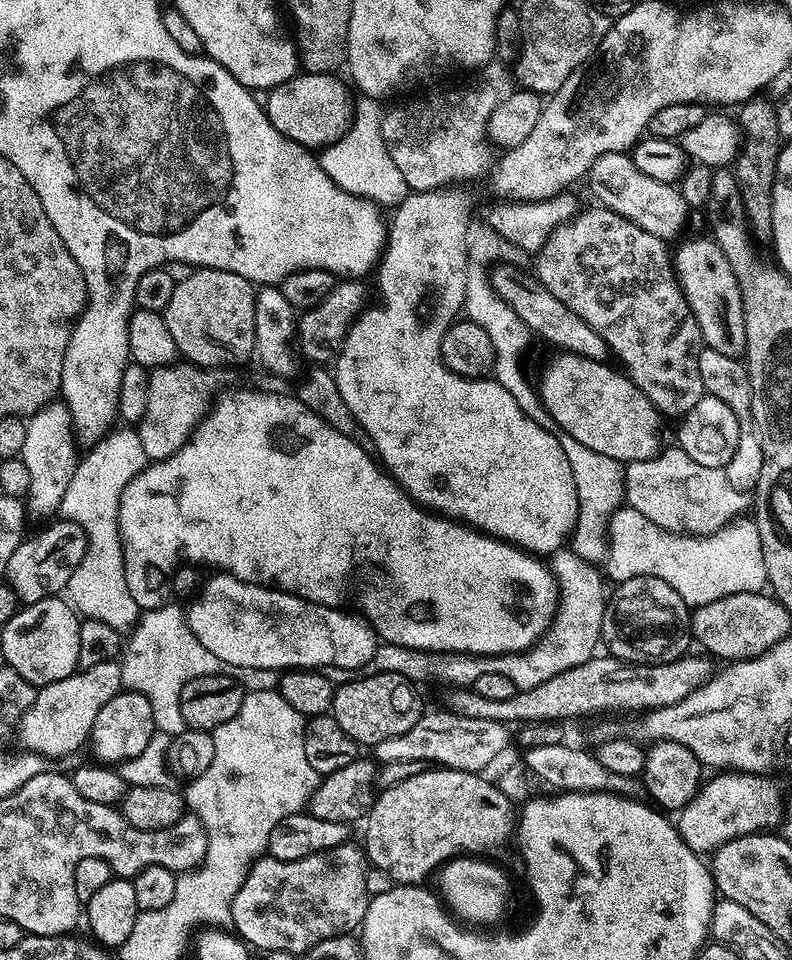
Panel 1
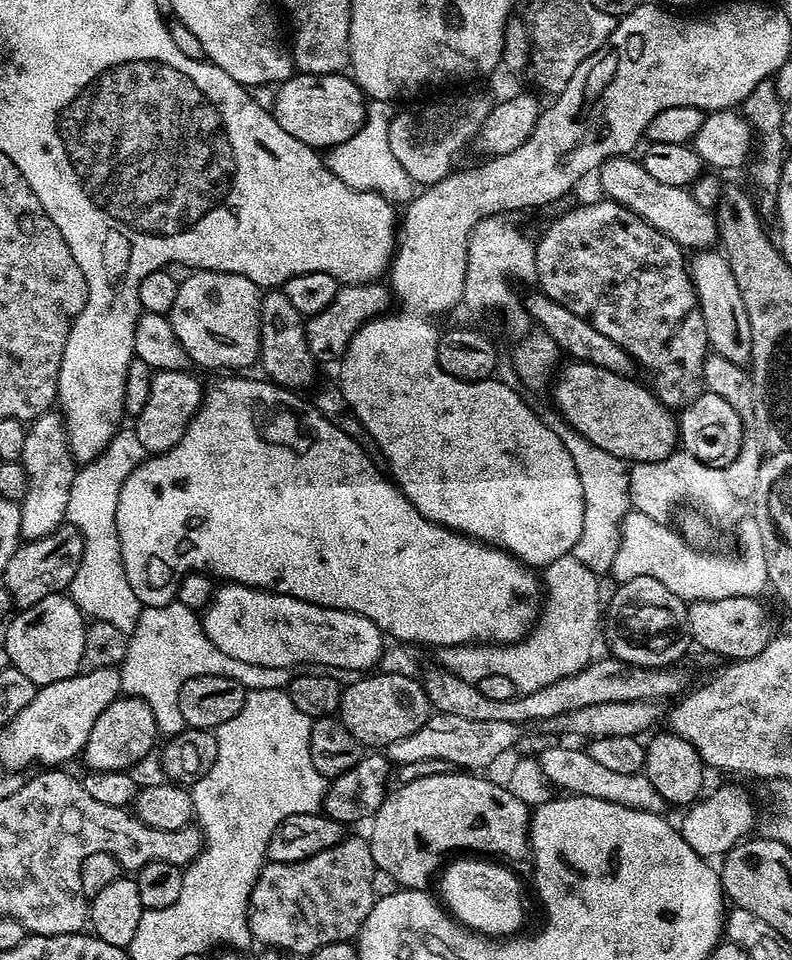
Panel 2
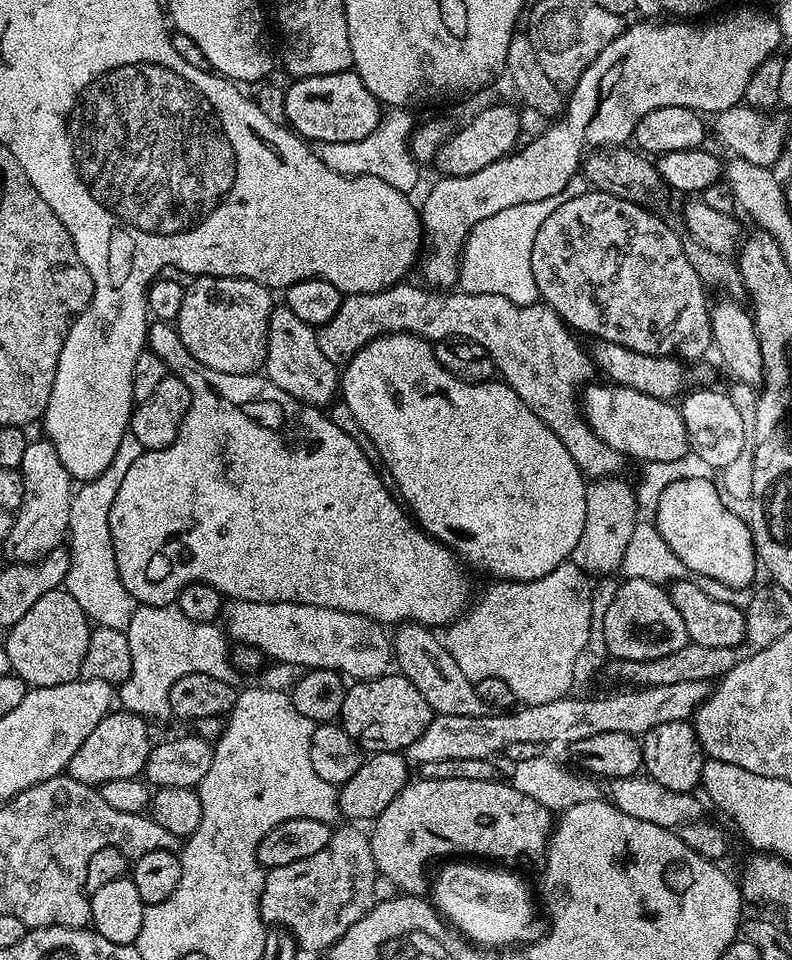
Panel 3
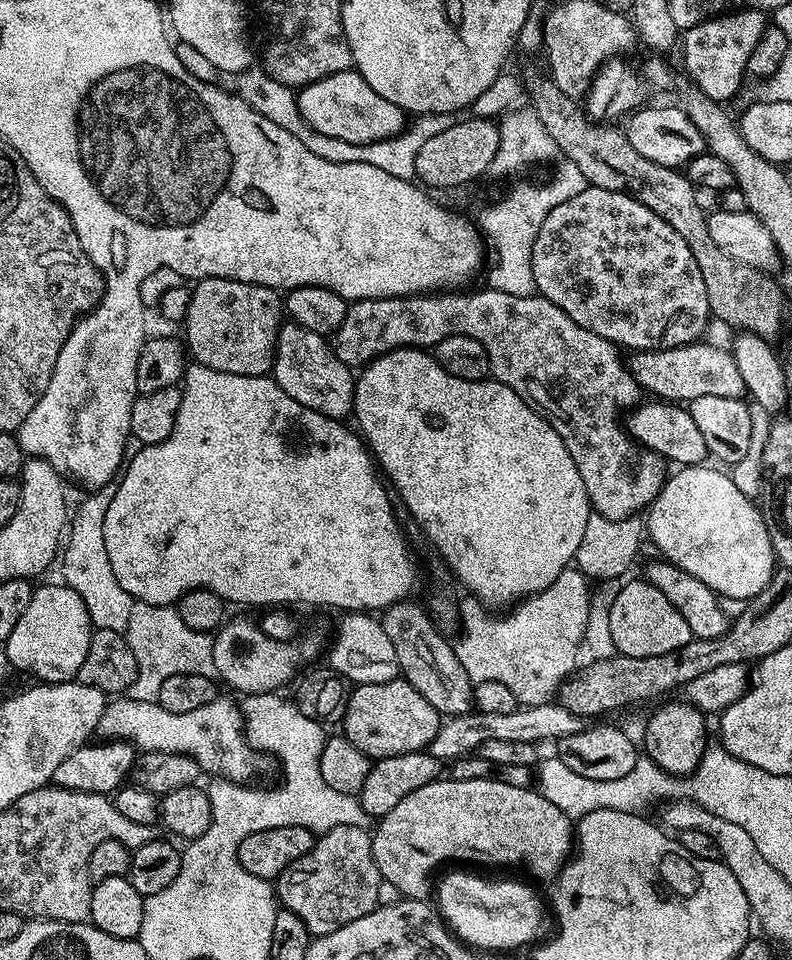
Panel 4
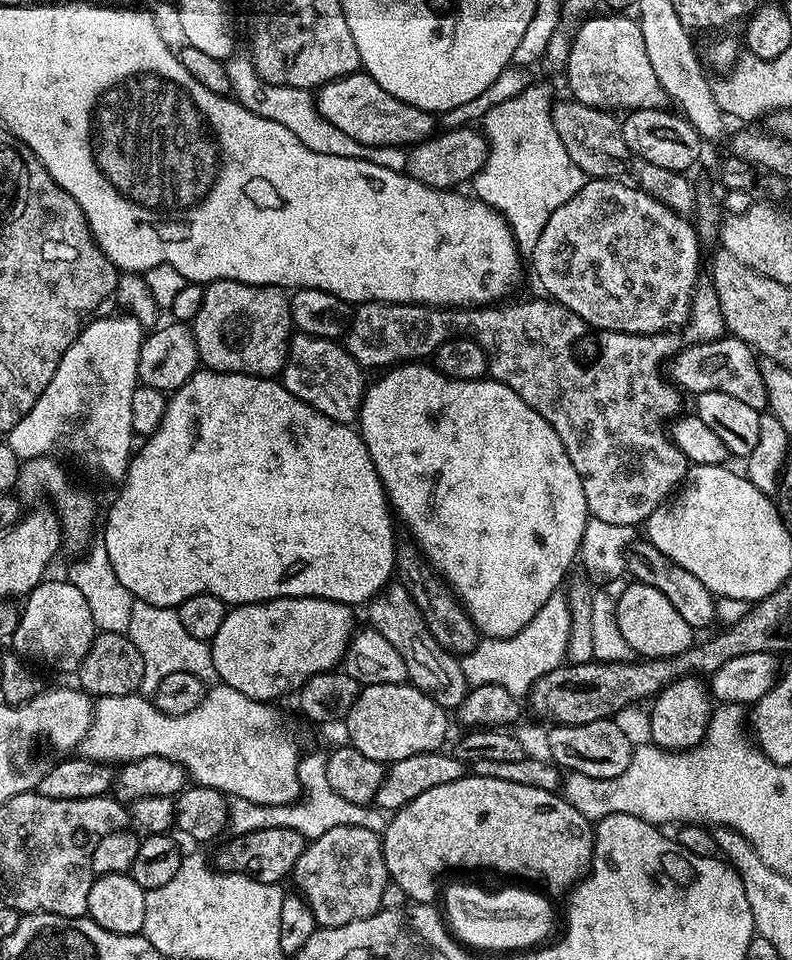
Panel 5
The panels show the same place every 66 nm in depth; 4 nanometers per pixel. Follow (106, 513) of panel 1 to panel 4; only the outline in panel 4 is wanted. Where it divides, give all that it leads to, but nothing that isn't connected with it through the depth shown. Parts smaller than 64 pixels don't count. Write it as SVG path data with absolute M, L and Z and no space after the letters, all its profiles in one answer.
M110 483L105 488L89 491L80 509L77 512L75 509L62 548L62 580L70 590L74 590L74 594L78 594L78 598L82 598L82 602L86 602L86 614L90 614L93 629L127 633L134 601L130 594L126 594L126 590L122 590L122 586L118 586L118 578L114 578L110 554L106 554L106 534L102 534L102 526L106 526L106 510L110 510L116 490L117 485Z

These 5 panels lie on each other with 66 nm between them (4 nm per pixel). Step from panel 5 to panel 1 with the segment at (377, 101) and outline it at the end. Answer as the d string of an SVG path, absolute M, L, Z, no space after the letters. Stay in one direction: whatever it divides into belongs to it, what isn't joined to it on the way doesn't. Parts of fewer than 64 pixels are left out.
M301 71L267 93L268 121L286 138L298 142L309 150L323 150L338 142L352 125L354 96L348 93L349 85L339 80L339 75L327 72Z

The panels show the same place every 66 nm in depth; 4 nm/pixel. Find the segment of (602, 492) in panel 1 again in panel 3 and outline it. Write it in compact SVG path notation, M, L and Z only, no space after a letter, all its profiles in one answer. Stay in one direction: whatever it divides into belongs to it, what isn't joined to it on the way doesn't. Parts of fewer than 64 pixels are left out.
M603 477L601 482L592 482L587 488L586 524L570 560L587 575L599 578L613 575L625 557L627 543L637 525L640 505L635 489L620 480L621 477Z

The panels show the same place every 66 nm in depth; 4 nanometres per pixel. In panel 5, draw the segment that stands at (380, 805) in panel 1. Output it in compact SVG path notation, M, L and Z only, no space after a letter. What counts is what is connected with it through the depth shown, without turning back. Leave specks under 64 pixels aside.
M465 774L461 780L446 782L442 786L434 786L434 790L426 790L426 794L418 794L418 798L414 798L414 802L410 802L398 809L397 812L391 813L388 825L384 827L382 833L382 843L389 881L402 886L409 901L417 904L432 904L442 888L442 884L439 884L440 875L443 872L452 872L455 868L489 868L490 871L501 872L504 876L517 876L520 879L517 881L520 882L533 880L534 883L545 884L548 888L571 889L587 873L592 863L593 835L593 825L585 816L578 814L578 810L574 810L574 806L570 806L570 802L565 800L563 795L546 790L534 790L534 786L518 786L518 782L502 782L502 778L482 778Z

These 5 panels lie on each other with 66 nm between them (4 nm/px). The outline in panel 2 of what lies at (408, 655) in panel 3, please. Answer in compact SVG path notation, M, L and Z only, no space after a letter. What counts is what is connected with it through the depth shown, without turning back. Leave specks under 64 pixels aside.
M615 658L607 659L593 659L580 672L572 676L560 678L533 693L518 694L506 702L485 698L476 689L475 684L468 684L441 666L434 666L426 674L424 672L422 683L429 705L439 714L454 714L454 718L470 718L470 722L514 722L519 725L526 723L526 720L543 722L566 714L570 710L582 710L582 706L594 706L602 702L634 702L635 700L664 702L667 701L667 696L679 697L689 687L688 680L679 672L679 667L643 668L637 664L626 664L623 660Z

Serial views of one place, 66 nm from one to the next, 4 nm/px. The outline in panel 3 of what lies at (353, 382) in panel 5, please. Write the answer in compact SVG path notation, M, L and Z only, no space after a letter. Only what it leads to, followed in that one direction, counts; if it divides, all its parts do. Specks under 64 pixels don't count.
M283 306L273 307L268 319L268 356L264 359L262 372L274 386L286 390L286 394L305 406L331 405L340 390L338 365L318 350L316 328L302 322L294 310Z

